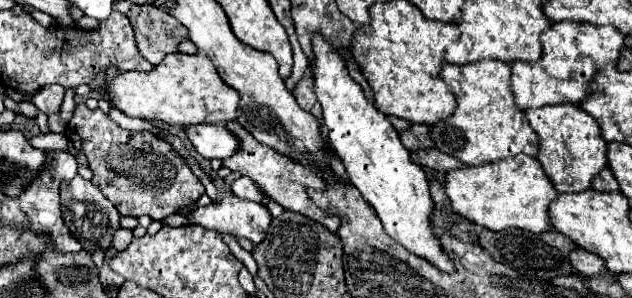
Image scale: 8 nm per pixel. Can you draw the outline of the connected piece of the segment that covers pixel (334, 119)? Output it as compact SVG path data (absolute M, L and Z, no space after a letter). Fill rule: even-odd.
M314 32L312 36L312 54L314 60L310 64L310 76L314 80L318 102L322 104L322 120L328 130L328 140L334 152L340 156L350 182L358 188L362 198L374 206L384 230L396 242L400 242L412 254L426 258L436 268L452 272L454 264L442 252L438 236L430 224L434 202L430 198L424 170L412 164L410 152L402 146L394 126L366 100L360 84L350 78L342 56L320 32Z

